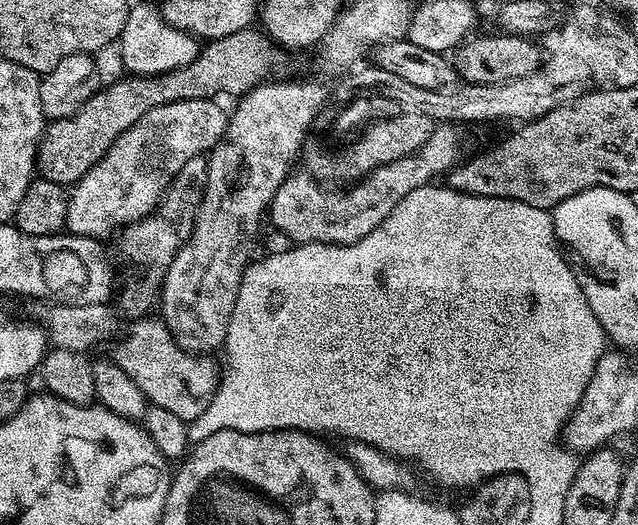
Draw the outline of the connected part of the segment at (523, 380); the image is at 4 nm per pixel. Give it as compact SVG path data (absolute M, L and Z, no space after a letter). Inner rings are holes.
M431 182L411 190L380 226L353 244L297 243L284 254L266 254L262 260L256 258L251 261L238 289L233 317L230 318L222 347L224 352L228 351L228 365L223 365L220 384L204 407L204 413L188 424L189 445L198 445L223 428L243 432L278 432L282 428L295 428L297 432L313 434L337 432L340 436L353 436L368 443L350 445L346 455L373 490L404 488L411 482L411 474L392 456L417 460L442 483L471 489L491 476L517 472L519 468L532 468L536 460L516 464L516 452L536 456L536 432L552 428L552 436L561 439L565 425L572 419L569 412L560 412L560 400L568 404L568 368L580 368L580 364L568 364L568 360L576 360L576 352L580 352L580 356L588 356L588 352L592 352L592 364L596 368L600 361L596 352L604 355L606 351L604 327L586 302L581 277L576 277L568 269L564 261L565 253L558 247L552 217L545 209L497 196L472 196L447 186L439 188L438 184ZM384 252L424 252L424 272L384 272ZM552 376L556 376L556 388L564 384L564 396L560 396L560 392L552 396ZM536 392L544 392L544 396L536 400Z

